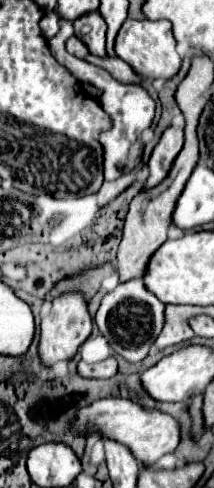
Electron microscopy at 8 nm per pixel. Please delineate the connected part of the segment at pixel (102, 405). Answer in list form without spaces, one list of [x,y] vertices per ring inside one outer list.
[[[104,398],[86,408],[80,408],[74,428],[82,434],[88,434],[90,430],[98,430],[102,436],[126,444],[136,456],[136,460],[142,464],[158,462],[164,454],[174,452],[180,444],[180,422],[174,416],[156,408],[140,406],[130,398]]]

